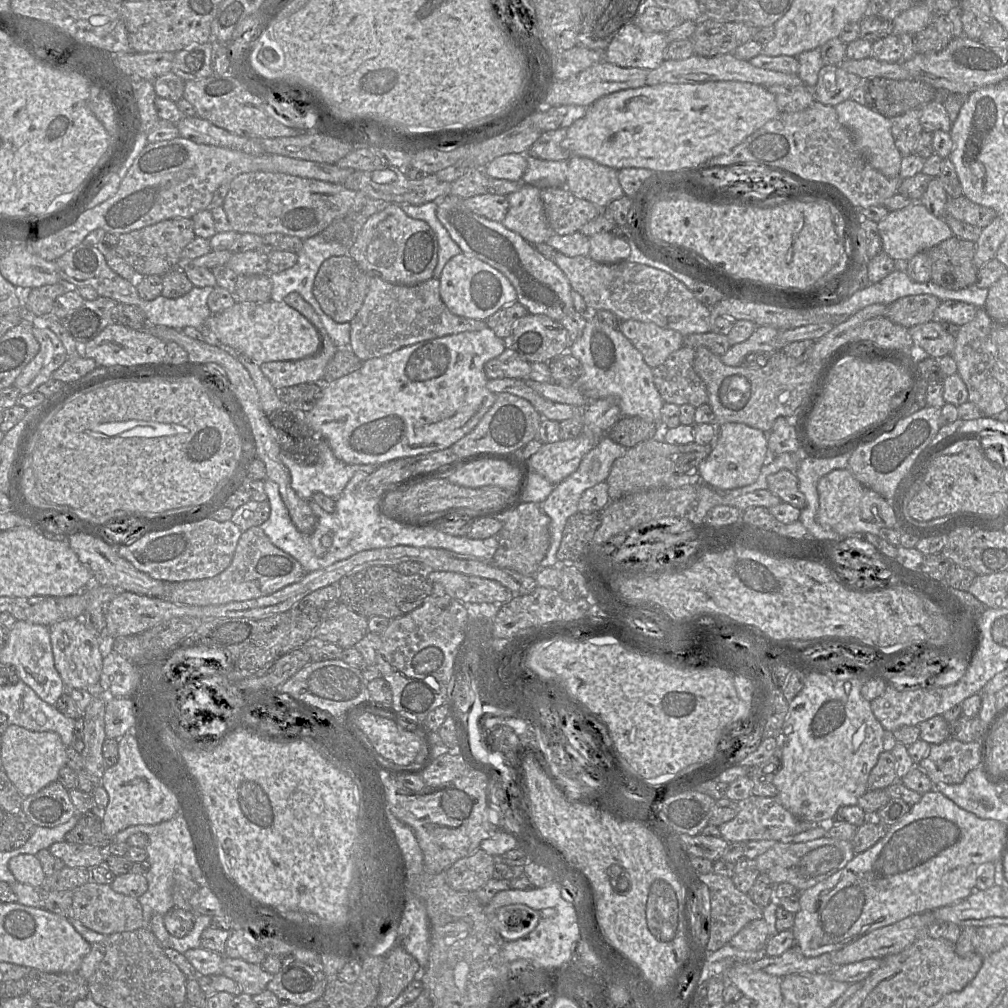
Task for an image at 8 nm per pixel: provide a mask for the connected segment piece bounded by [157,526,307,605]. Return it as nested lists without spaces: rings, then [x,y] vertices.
[[[253,526],[242,532],[232,562],[223,572],[211,578],[168,583],[166,596],[157,598],[175,604],[222,605],[272,594],[306,574],[299,561],[276,547],[260,526]]]

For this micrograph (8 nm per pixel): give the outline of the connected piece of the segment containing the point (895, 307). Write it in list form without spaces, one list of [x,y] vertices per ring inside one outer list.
[[[932,294],[910,295],[887,305],[886,315],[895,324],[906,328],[932,321],[941,300]]]

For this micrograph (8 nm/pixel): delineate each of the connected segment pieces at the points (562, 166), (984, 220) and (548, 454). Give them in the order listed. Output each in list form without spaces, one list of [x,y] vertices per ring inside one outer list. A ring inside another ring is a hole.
[[[527,154],[527,163],[527,169],[522,176],[524,184],[534,185],[540,189],[566,187],[567,160],[543,160]]]
[[[964,195],[949,198],[945,215],[982,229],[998,216],[992,208],[976,204]]]
[[[581,433],[574,439],[543,444],[524,467],[526,476],[533,471],[557,485],[577,470],[583,457],[595,448],[601,439]]]

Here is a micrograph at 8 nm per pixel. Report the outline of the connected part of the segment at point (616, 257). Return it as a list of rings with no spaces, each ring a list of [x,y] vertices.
[[[597,233],[589,237],[589,256],[601,263],[614,264],[627,260],[631,250],[629,243],[611,233]]]

